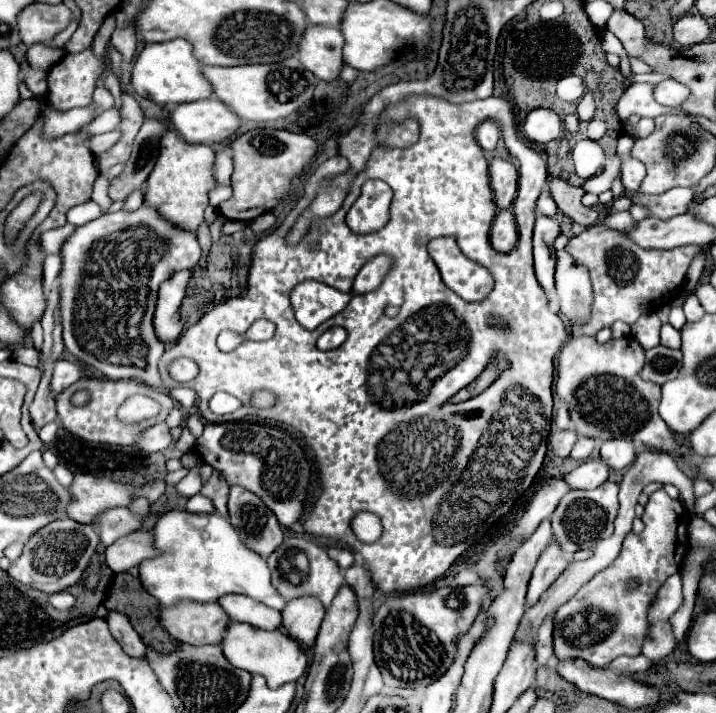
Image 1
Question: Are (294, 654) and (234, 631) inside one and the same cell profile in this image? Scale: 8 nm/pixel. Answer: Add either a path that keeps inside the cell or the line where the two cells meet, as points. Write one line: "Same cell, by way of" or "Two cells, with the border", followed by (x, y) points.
Same cell, by way of (265, 642)

